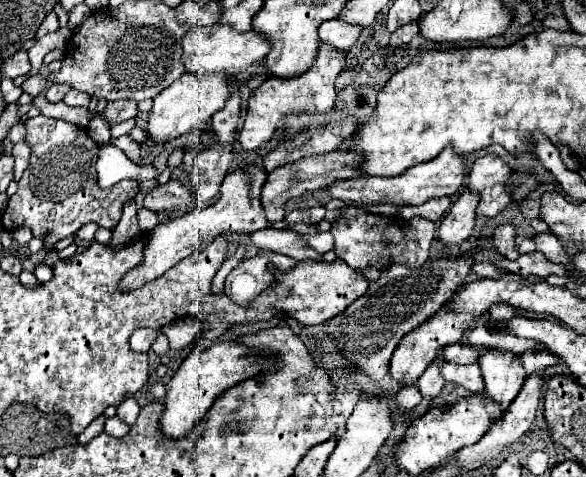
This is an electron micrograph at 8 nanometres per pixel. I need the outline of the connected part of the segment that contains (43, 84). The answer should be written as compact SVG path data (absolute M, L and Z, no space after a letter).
M35 75L35 77L27 79L27 81L21 85L21 89L23 89L25 93L29 93L31 97L37 97L39 93L43 93L43 91L47 89L47 81L45 81L41 75Z

